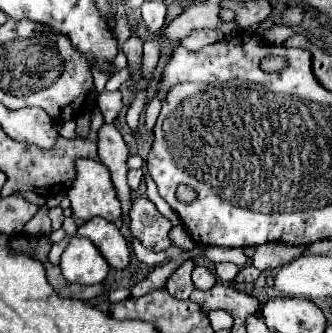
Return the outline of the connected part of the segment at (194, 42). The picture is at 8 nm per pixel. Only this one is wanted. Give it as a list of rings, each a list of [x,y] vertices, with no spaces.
[[[194,30],[190,36],[182,40],[182,46],[188,50],[200,50],[202,46],[216,44],[220,40],[224,40],[224,34],[220,30]]]

